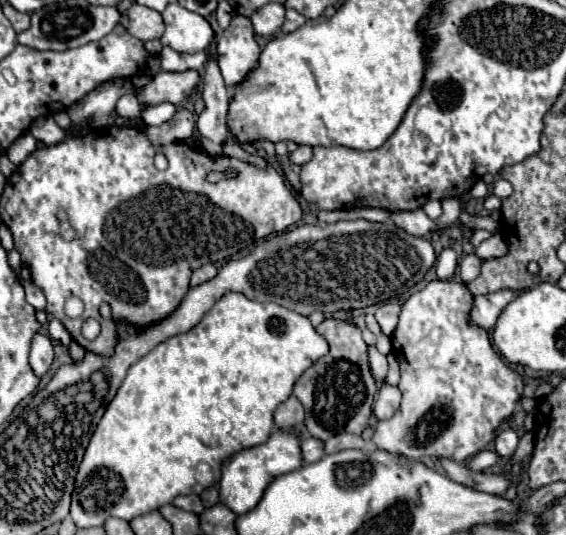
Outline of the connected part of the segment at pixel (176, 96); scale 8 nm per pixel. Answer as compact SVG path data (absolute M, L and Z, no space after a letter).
M160 71L142 89L142 93L138 93L138 101L142 103L142 107L158 105L162 101L170 101L174 105L180 105L198 87L198 83L200 83L198 71L182 71L182 73Z

